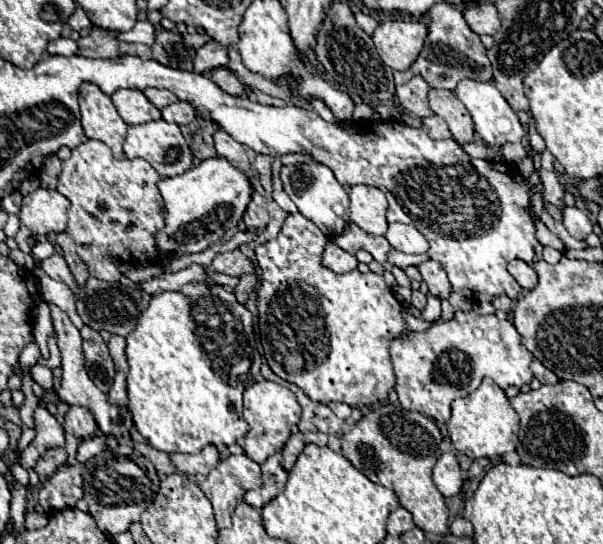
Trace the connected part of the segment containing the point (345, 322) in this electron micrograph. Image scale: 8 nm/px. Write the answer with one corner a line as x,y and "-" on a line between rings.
296,212
286,218
274,240
256,248
256,260
262,268
260,288
256,294
264,358
276,376
302,388
314,402
344,402
354,408
372,406
386,400
388,392
396,384
388,348
394,338
408,336
410,328
402,318
402,304
396,300
380,274
362,274
358,270
336,274
324,268
320,262
324,244
326,236
320,228

